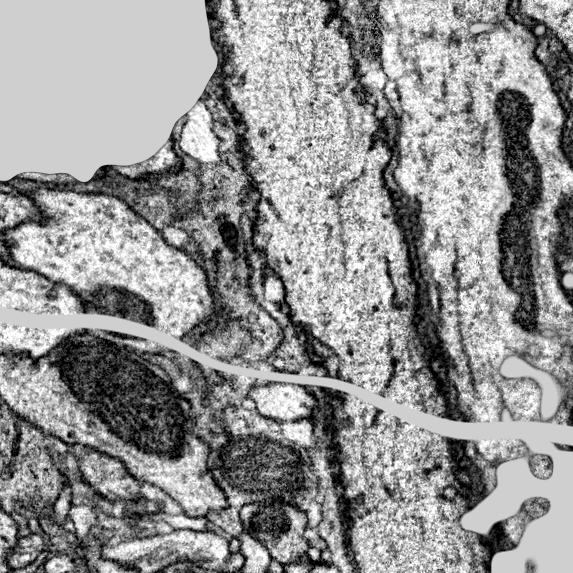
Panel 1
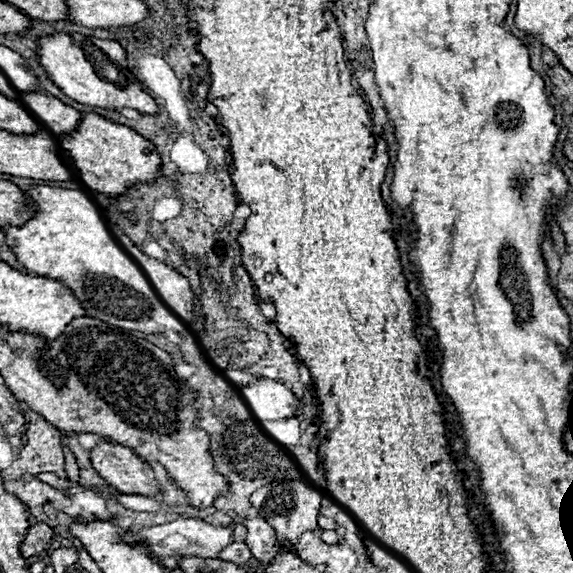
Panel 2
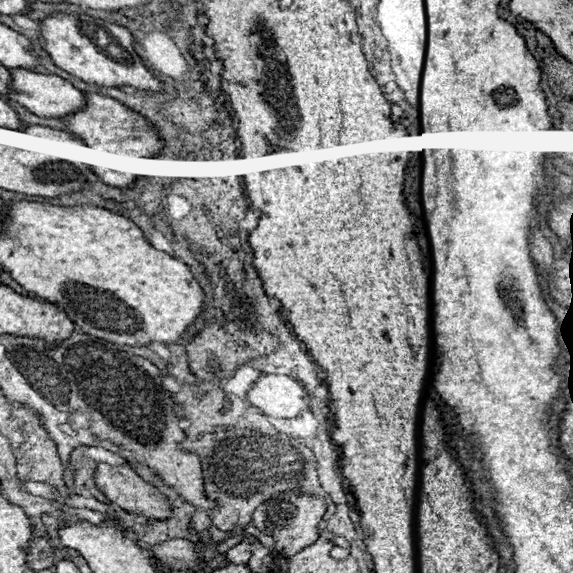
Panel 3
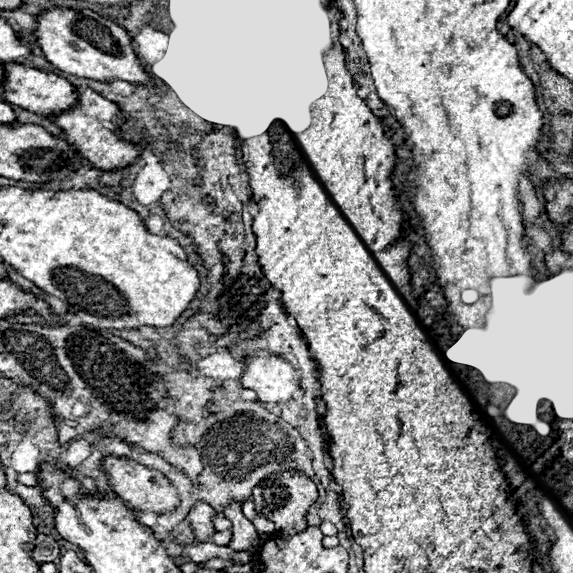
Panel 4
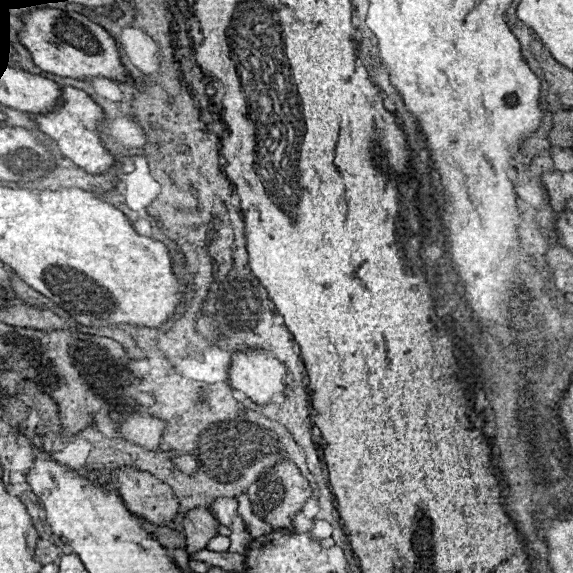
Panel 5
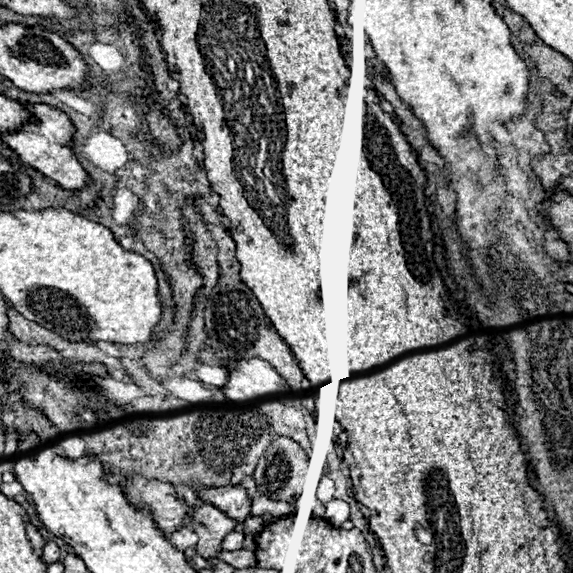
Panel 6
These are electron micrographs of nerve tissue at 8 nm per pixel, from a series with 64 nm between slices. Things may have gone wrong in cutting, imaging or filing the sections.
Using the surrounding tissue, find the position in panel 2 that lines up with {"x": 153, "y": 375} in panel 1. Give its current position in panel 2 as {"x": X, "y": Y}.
{"x": 163, "y": 364}

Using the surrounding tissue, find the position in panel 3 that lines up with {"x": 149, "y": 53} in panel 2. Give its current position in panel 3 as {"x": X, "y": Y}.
{"x": 163, "y": 38}

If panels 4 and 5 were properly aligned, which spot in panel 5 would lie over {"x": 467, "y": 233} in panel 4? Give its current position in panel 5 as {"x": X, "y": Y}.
{"x": 474, "y": 228}

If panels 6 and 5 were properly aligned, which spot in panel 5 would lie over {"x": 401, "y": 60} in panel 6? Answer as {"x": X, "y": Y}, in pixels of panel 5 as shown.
{"x": 411, "y": 62}

